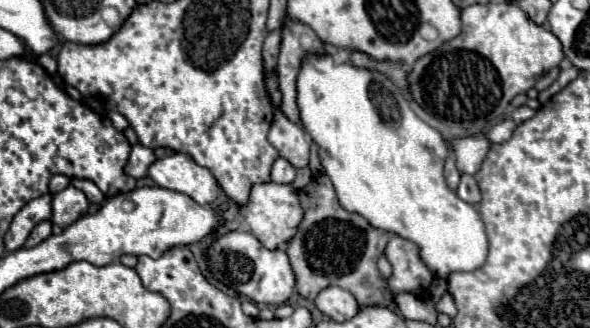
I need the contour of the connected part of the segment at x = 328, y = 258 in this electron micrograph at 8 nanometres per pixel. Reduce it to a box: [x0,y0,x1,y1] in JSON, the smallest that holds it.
[285,174,393,308]

